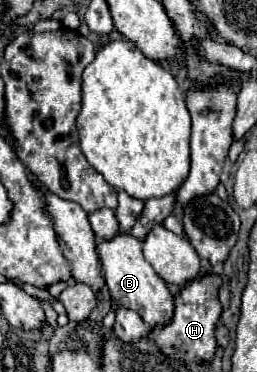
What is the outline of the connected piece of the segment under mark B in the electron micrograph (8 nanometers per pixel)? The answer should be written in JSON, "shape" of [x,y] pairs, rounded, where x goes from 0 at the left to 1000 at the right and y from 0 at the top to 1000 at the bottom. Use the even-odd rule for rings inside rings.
{"shape":[[[455,629],[440,645],[385,651],[377,661],[432,812],[455,828],[525,833],[580,887],[658,871],[681,839],[681,796],[658,769],[603,737],[595,715],[556,694],[549,651],[502,629]]]}

